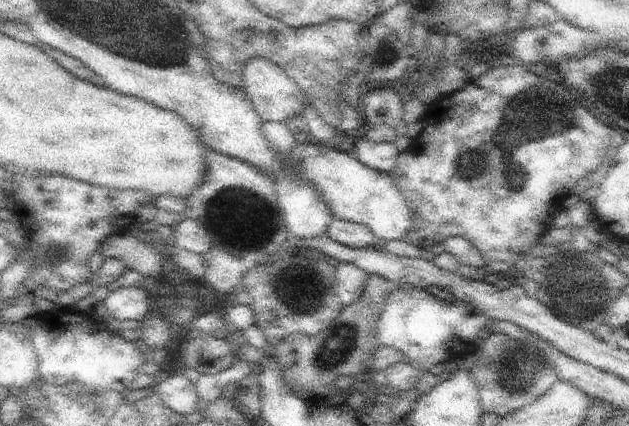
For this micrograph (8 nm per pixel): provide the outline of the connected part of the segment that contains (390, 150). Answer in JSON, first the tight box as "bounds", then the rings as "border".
{"bounds":[355,137,400,173],"border":[[[367,137],[356,143],[355,156],[367,166],[382,173],[390,173],[395,168],[400,152],[391,141],[374,143]]]}

